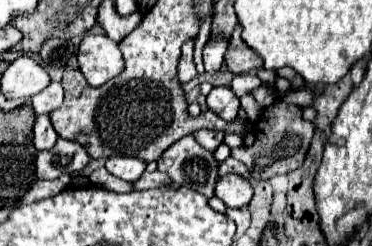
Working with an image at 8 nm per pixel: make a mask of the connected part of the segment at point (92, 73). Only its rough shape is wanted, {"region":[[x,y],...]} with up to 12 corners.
{"region":[[86,34],[76,58],[90,86],[124,70],[118,44]]}

